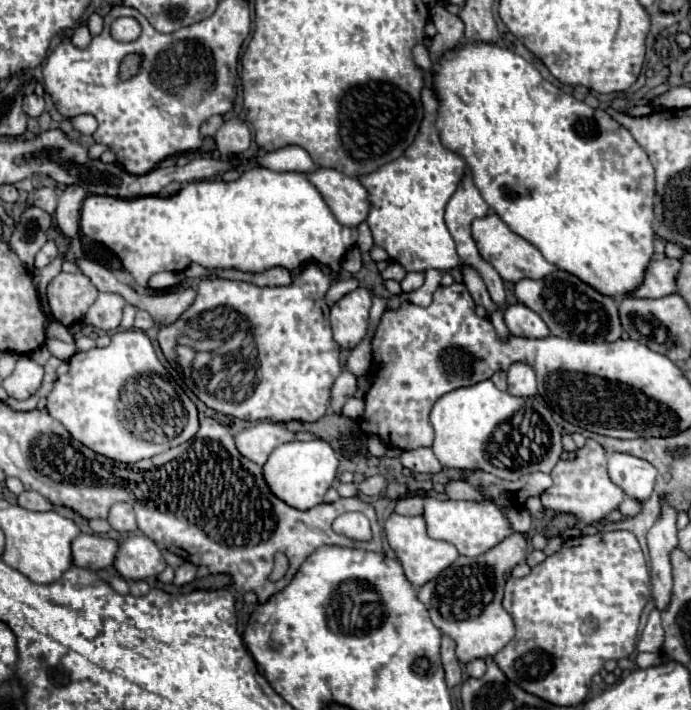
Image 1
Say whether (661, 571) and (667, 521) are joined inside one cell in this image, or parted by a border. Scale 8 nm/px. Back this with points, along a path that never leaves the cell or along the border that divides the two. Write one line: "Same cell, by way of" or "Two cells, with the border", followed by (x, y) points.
Same cell, by way of (658, 534)

